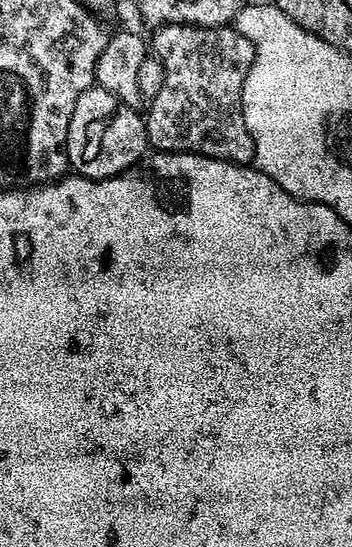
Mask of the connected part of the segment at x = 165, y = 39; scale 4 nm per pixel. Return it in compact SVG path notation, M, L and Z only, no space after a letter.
M166 24L157 28L150 36L150 52L157 60L162 62L164 77L162 78L162 90L158 90L156 96L151 97L146 111L146 127L148 129L148 143L158 152L195 152L197 156L209 156L215 160L228 160L231 164L251 165L256 159L256 147L252 141L250 130L246 126L246 118L242 114L242 90L246 82L246 74L250 74L250 66L254 62L254 46L250 38L246 38L235 26L222 28L200 28L196 24Z

